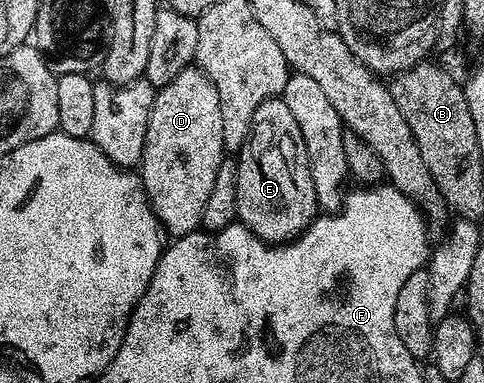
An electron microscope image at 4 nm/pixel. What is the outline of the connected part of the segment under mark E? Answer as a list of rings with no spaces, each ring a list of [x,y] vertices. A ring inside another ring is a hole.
[[[280,97],[259,103],[236,163],[237,221],[264,241],[296,241],[318,216],[319,206],[315,183],[311,179],[309,156],[303,143],[303,131],[299,131],[295,115],[291,115],[287,103]]]

